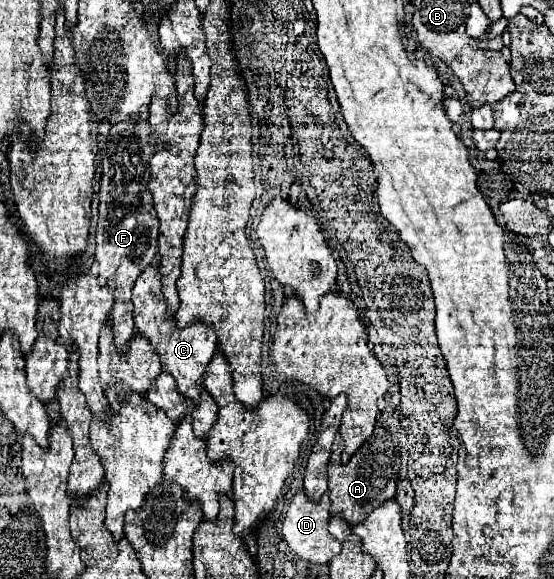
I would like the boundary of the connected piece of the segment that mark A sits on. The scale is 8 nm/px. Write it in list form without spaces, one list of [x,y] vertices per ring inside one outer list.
[[[376,426],[374,434],[354,452],[354,456],[342,464],[340,454],[344,442],[338,433],[332,445],[332,458],[328,466],[328,494],[330,494],[330,514],[342,514],[350,526],[360,524],[376,506],[396,496],[396,483],[400,470],[398,438],[394,438],[386,428]]]

